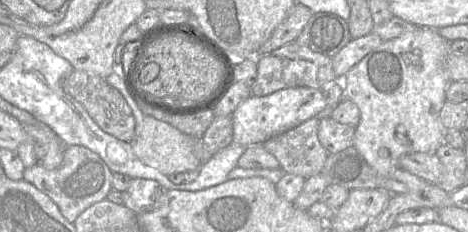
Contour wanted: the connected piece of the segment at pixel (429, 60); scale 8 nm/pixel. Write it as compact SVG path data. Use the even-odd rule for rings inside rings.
M416 27L395 39L384 41L344 77L338 78L343 83L343 97L353 101L360 111L353 146L380 175L389 175L395 171L403 154L435 152L444 143L445 130L440 121L440 111L446 102L446 88L452 82L444 69L444 60L451 53L450 43L434 28ZM381 148L388 149L388 157L379 156Z

